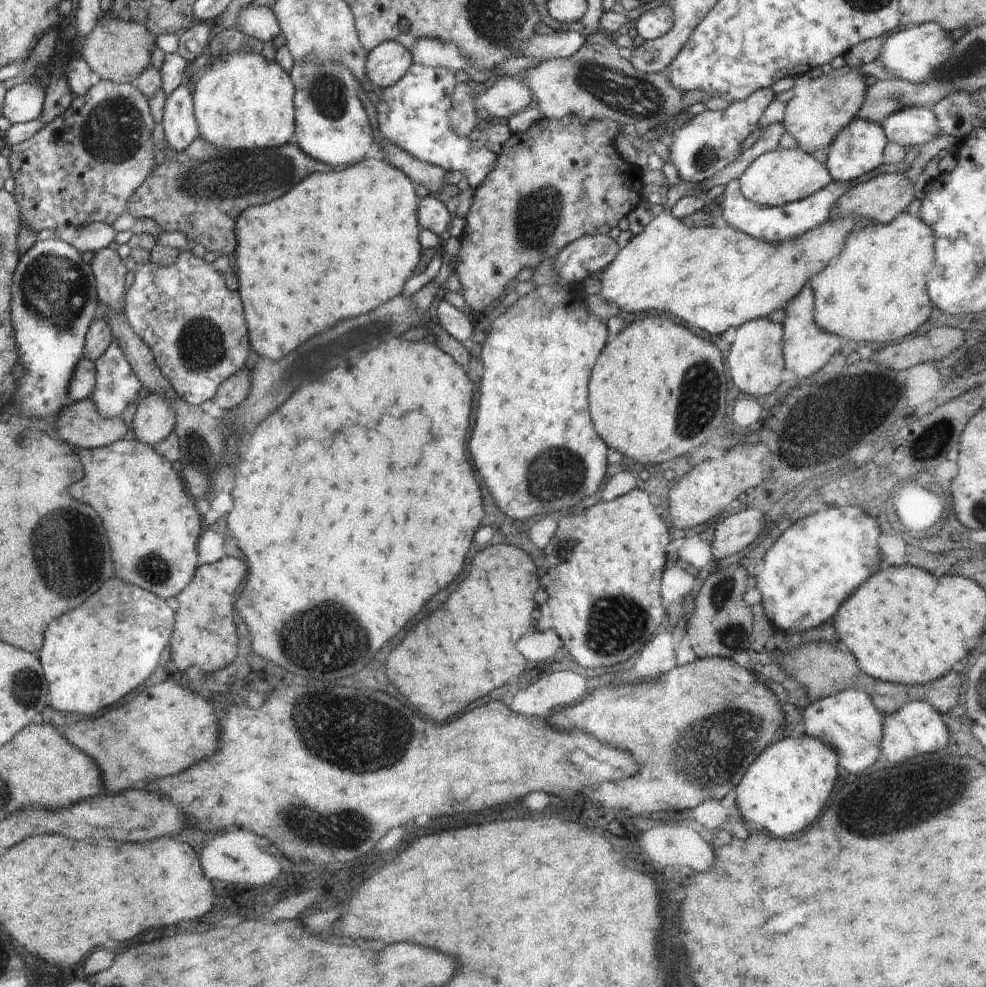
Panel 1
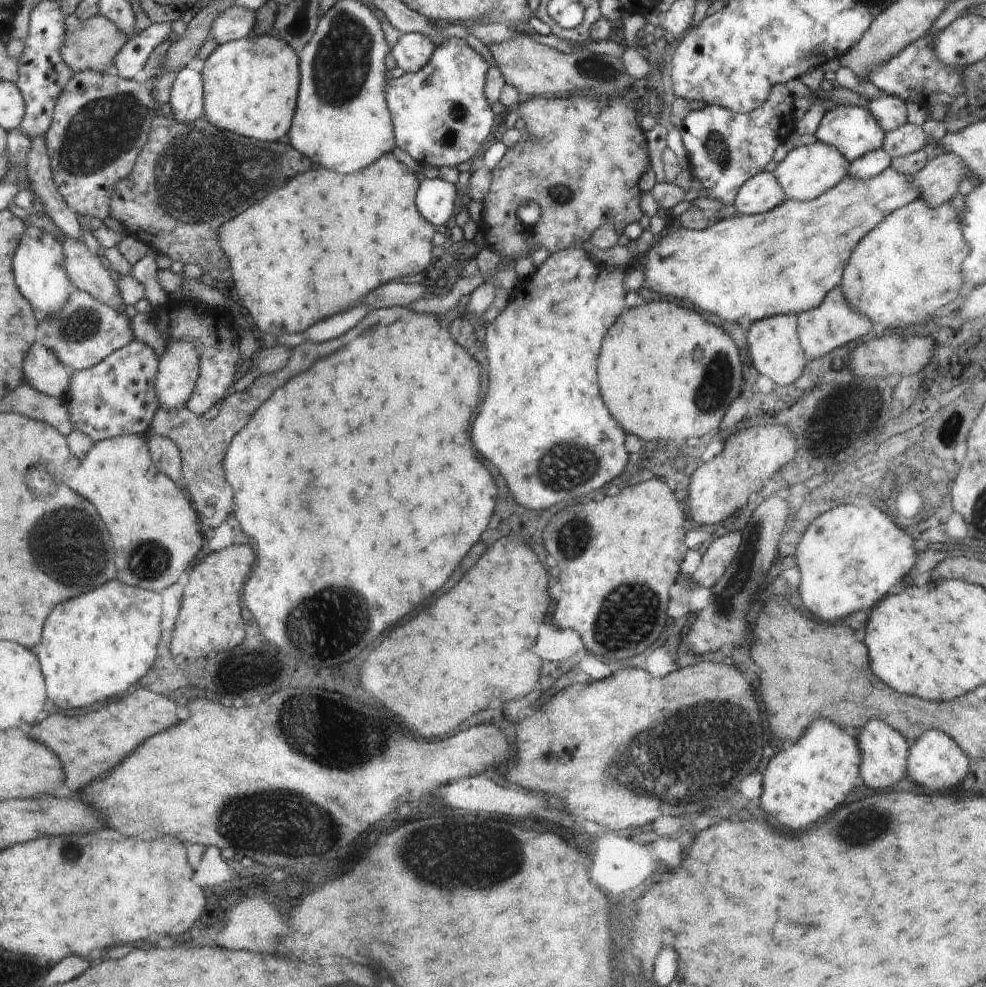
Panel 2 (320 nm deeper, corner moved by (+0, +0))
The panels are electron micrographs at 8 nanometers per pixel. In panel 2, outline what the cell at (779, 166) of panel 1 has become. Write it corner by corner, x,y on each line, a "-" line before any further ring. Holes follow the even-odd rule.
816,141
790,148
773,173
788,199
809,201
824,194
848,175
849,164
849,160
839,150
822,141

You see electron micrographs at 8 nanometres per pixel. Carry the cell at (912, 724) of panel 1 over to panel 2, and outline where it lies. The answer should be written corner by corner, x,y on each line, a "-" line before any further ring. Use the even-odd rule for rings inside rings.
930,729
917,741
911,743
908,755
907,776
924,786
928,792
946,792
961,784
969,771
970,757
956,744
956,741
942,731

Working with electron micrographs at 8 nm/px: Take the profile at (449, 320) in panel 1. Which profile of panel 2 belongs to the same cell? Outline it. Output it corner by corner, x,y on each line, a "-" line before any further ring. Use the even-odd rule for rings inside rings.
388,282
388,286
380,286
380,290
372,290
372,294
368,294
368,298
364,298
364,306
368,310
388,308
388,306
406,307
417,298
431,293
435,294
437,291
420,283

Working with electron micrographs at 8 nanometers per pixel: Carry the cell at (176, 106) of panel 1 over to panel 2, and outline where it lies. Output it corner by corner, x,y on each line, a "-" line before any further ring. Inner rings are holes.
184,67
176,72
176,79
170,90
170,106
176,121
189,123
199,120
204,114
202,106
202,77
196,68

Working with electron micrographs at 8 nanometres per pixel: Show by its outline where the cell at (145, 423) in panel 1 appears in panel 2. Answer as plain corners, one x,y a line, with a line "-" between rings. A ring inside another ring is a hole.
174,339
166,343
165,351
159,358
157,391
160,407
180,409
186,404
199,377
199,358
196,347
188,339

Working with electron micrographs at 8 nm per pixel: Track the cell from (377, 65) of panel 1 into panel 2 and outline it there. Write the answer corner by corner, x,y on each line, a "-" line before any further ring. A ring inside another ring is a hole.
403,33
392,48
392,56
398,68
405,73
415,73
430,60
436,47
437,44
428,35

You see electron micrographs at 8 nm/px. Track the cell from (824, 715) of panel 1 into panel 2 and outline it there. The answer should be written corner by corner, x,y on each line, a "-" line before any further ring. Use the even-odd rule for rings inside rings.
871,719
860,732
856,732
856,740
861,748
859,780
874,790
884,790
894,786
898,780
907,776
908,755
911,743
907,738
888,726
880,719

